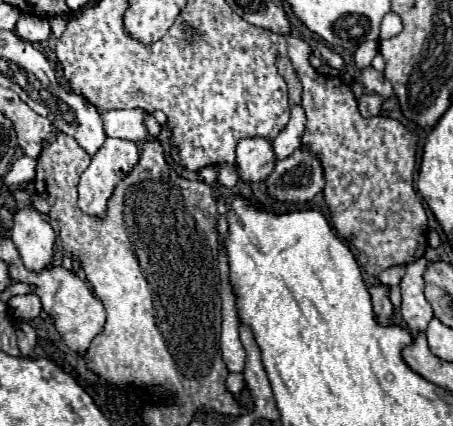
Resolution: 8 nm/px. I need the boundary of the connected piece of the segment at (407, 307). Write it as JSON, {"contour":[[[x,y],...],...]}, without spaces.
{"contour":[[[420,258],[412,264],[406,266],[406,274],[400,282],[400,292],[402,292],[402,306],[400,306],[400,314],[404,318],[404,322],[408,324],[408,330],[412,334],[416,332],[424,332],[432,314],[432,308],[428,304],[428,300],[424,298],[424,280],[422,280],[422,272],[426,268],[428,260]]]}

